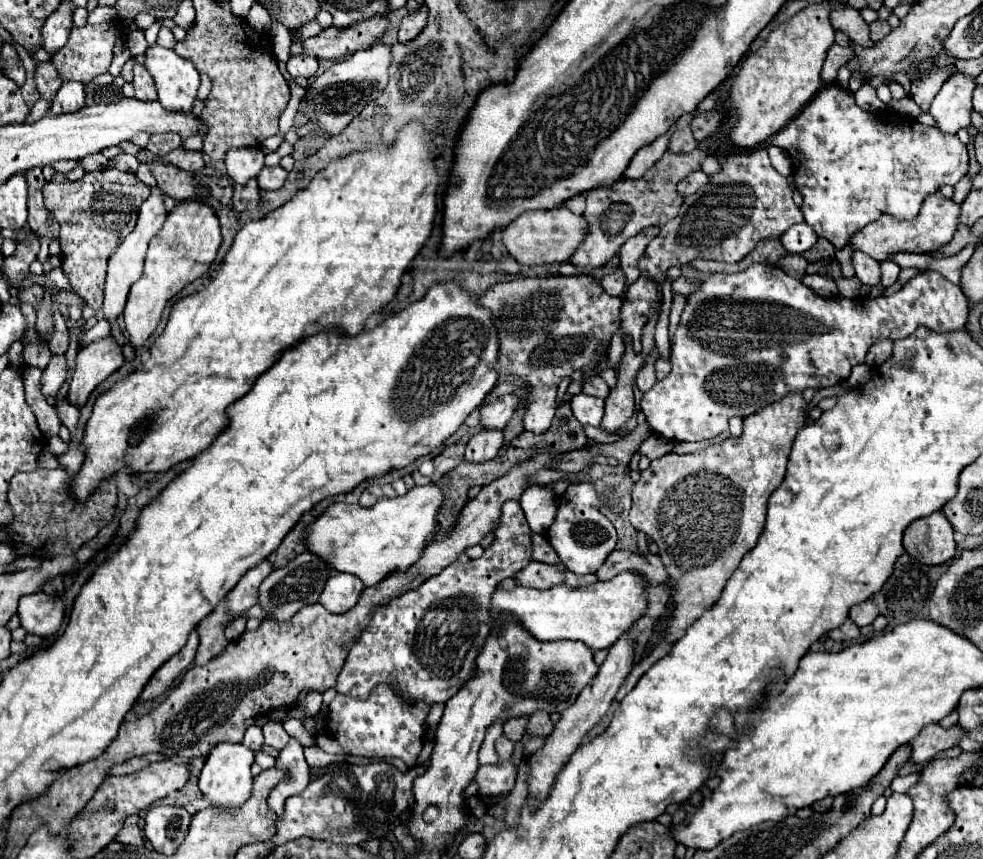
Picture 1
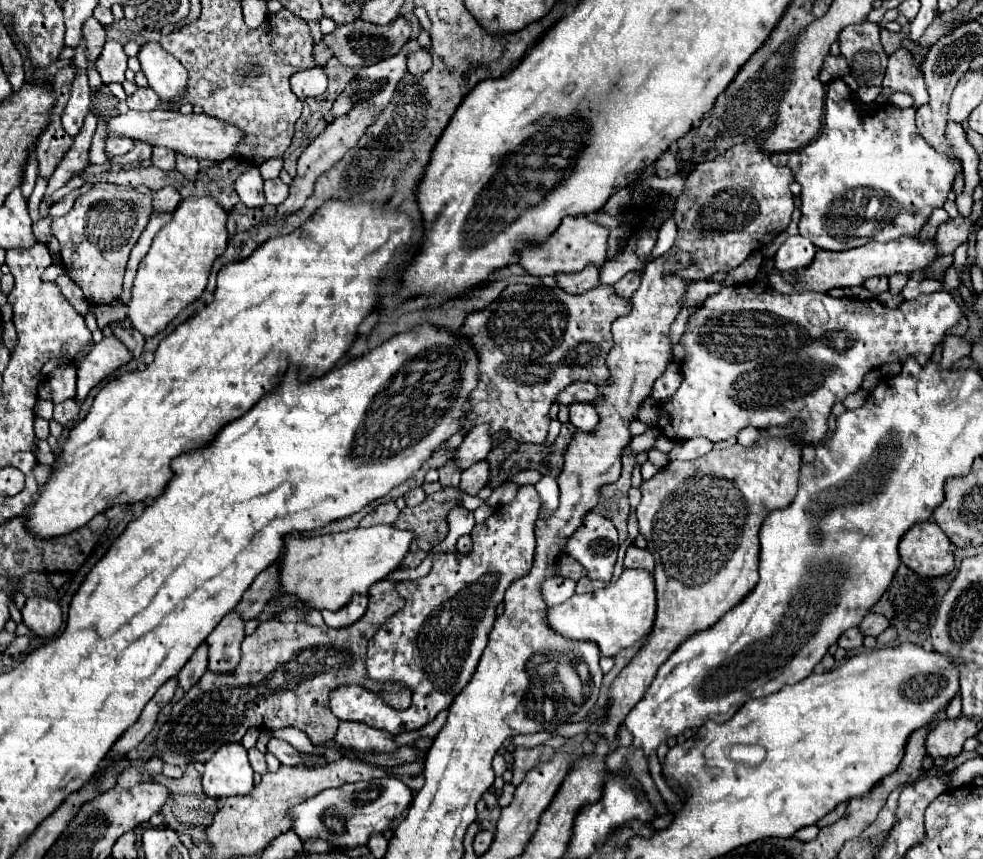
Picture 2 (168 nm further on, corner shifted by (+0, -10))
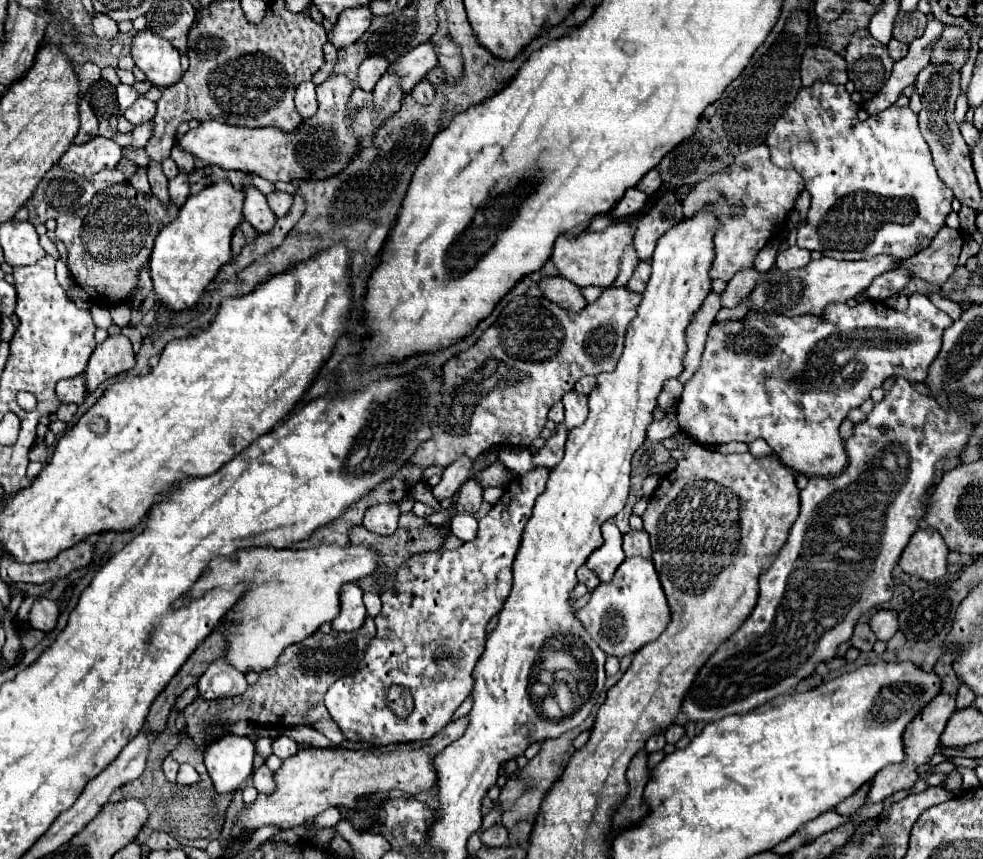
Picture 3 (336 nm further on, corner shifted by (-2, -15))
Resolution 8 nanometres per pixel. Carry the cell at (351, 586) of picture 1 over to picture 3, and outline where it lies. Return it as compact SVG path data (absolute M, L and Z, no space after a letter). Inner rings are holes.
M346 584L340 588L340 614L334 618L332 628L336 632L352 632L364 624L366 608L362 602L362 590L356 584Z

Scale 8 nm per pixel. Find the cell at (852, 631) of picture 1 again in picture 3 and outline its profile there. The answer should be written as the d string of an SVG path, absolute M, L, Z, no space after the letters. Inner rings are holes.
M858 622L856 628L854 628L854 634L850 638L852 646L856 646L860 652L870 652L874 642L876 642L876 636L872 632L872 628L868 626L868 622Z

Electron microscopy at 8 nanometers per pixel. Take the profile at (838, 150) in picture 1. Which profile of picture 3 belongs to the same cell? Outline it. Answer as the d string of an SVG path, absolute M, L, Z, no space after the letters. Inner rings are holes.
M816 82L798 92L766 142L772 162L800 172L806 180L806 190L812 194L808 220L798 228L800 248L810 252L816 250L834 260L870 260L878 254L904 260L928 248L950 214L952 190L938 178L928 144L918 130L918 116L910 108L890 106L862 122L858 120L858 106L850 100L842 84Z

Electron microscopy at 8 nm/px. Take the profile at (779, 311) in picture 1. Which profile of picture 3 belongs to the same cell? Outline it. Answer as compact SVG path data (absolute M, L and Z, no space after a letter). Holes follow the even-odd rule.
M912 294L910 304L904 312L898 312L894 308L888 308L884 302L862 302L856 304L854 308L850 308L848 304L828 304L824 310L824 316L812 316L812 314L804 314L804 316L796 316L796 318L788 318L788 316L776 316L776 314L756 314L752 312L752 316L748 316L746 320L728 320L728 322L718 322L712 324L708 338L706 338L706 348L702 354L702 362L700 368L696 370L696 374L686 382L684 392L680 396L678 402L678 422L680 422L680 430L686 432L694 442L698 444L724 444L724 442L746 442L750 444L756 438L764 438L768 442L768 446L776 452L776 456L782 460L784 466L792 468L798 474L804 476L836 476L844 470L844 464L848 464L848 454L844 452L844 444L842 438L838 434L838 428L842 424L842 420L848 416L848 412L852 408L860 408L862 402L866 398L870 398L872 388L882 386L882 382L890 376L904 376L906 380L914 380L914 382L924 382L928 368L932 364L932 360L936 358L936 354L942 348L942 332L944 328L952 326L952 318L948 314L944 314L942 310L938 310L928 296L922 294Z

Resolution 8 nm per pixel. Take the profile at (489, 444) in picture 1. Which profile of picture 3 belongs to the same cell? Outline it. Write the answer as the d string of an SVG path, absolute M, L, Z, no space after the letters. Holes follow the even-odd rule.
M476 480L464 482L456 500L458 514L474 514L478 512L480 504L482 504L482 488L478 486L478 482Z

